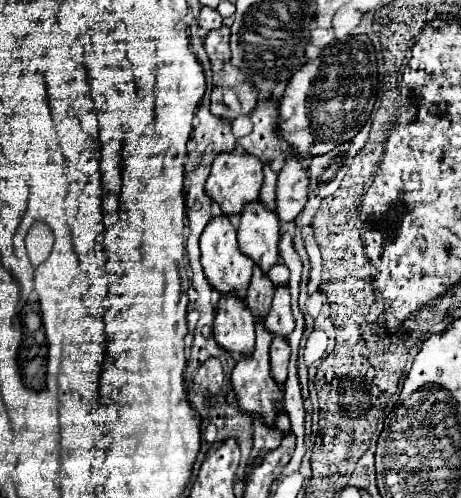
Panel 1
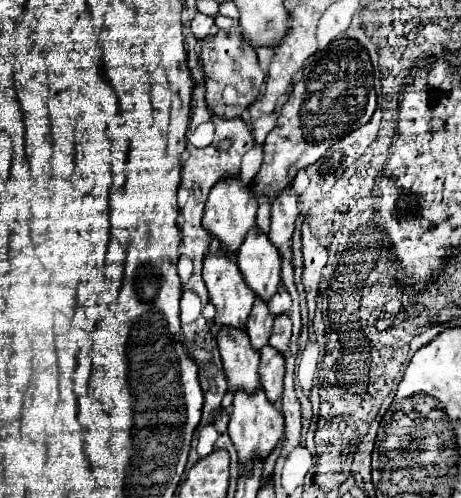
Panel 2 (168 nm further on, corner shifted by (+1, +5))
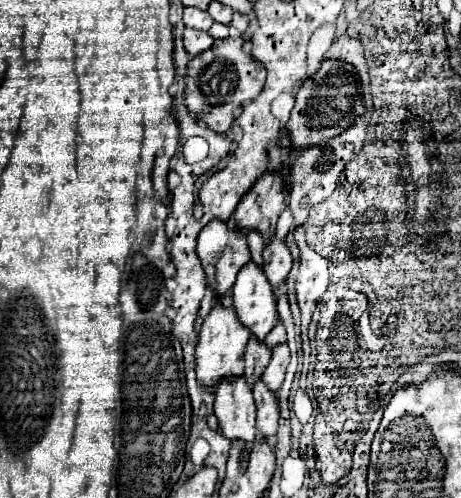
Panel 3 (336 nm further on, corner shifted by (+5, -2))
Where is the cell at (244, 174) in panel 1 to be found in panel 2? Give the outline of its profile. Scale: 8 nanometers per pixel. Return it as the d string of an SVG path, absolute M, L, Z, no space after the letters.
M240 177L234 179L222 179L214 185L214 189L208 195L206 209L204 209L204 229L210 233L210 237L218 239L222 249L230 255L236 255L236 249L242 245L246 239L246 233L254 227L256 221L256 195L252 193L252 187L242 187Z

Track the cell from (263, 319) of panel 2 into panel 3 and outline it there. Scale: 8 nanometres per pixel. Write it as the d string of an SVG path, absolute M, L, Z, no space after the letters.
M250 336L246 354L244 354L244 362L246 362L246 368L244 368L246 382L250 386L254 386L254 380L258 380L262 376L266 364L270 362L270 350L268 350L266 342L258 342L258 338Z

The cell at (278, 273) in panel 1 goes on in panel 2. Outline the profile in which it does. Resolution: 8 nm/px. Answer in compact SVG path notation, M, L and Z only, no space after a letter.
M280 287L280 289L278 289L278 295L274 295L274 297L270 299L270 303L268 303L270 315L272 315L272 317L284 315L284 313L288 313L288 311L290 311L290 307L292 307L290 295L286 293L286 289L284 289L284 287Z

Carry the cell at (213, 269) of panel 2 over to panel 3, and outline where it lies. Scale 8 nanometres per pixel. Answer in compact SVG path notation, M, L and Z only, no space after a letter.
M220 298L212 300L212 310L204 318L200 330L200 342L196 346L196 376L204 386L216 386L224 376L242 376L244 372L244 348L250 332L240 324L234 308L224 308Z

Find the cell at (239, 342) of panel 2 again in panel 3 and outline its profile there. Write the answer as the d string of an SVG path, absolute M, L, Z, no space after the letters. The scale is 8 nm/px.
M226 376L216 386L214 414L220 430L228 440L240 438L246 442L246 454L256 438L256 404L252 388L244 376Z

